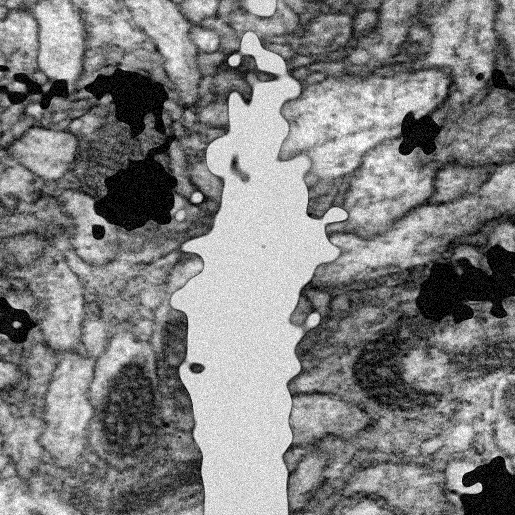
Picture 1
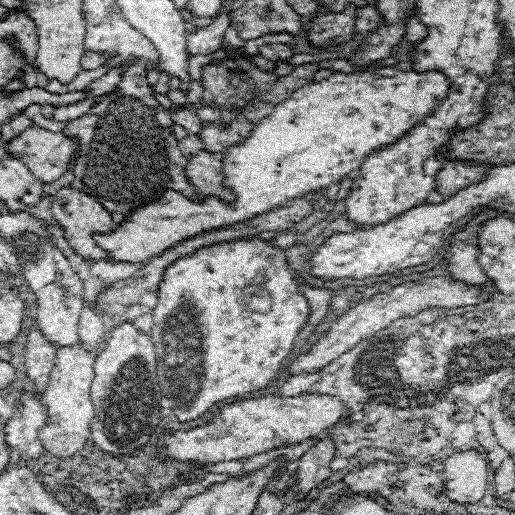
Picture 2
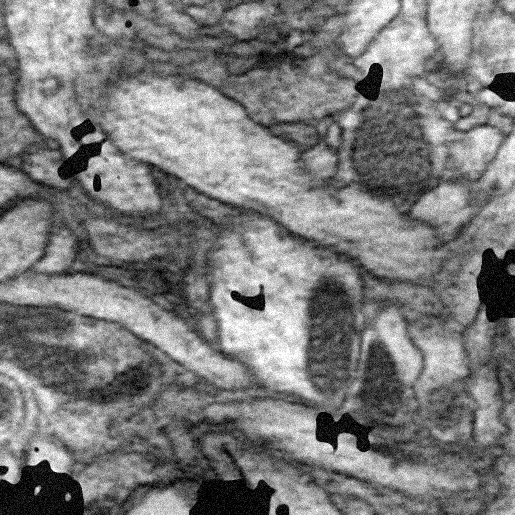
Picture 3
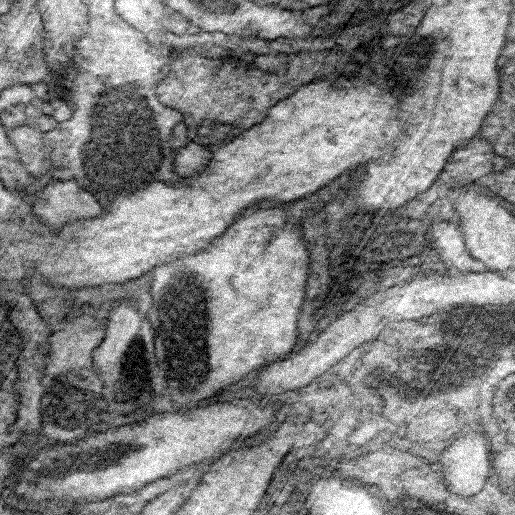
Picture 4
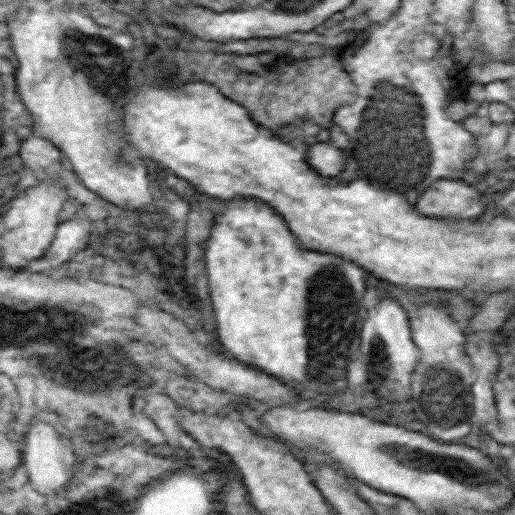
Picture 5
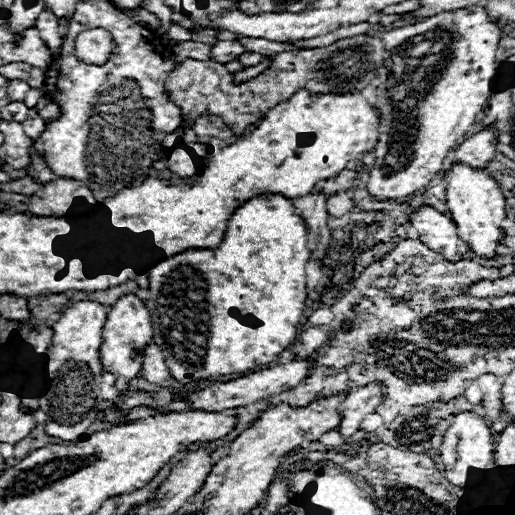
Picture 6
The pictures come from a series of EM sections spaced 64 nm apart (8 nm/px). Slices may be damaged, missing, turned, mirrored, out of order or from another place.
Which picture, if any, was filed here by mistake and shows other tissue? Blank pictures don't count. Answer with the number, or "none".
none

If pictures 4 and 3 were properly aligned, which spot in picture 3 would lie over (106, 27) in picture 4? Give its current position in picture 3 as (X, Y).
(408, 27)

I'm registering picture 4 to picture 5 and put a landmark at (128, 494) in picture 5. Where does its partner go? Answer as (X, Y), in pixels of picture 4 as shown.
(386, 494)

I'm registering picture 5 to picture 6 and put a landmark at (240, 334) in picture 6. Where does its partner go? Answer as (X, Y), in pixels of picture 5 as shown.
(274, 334)

